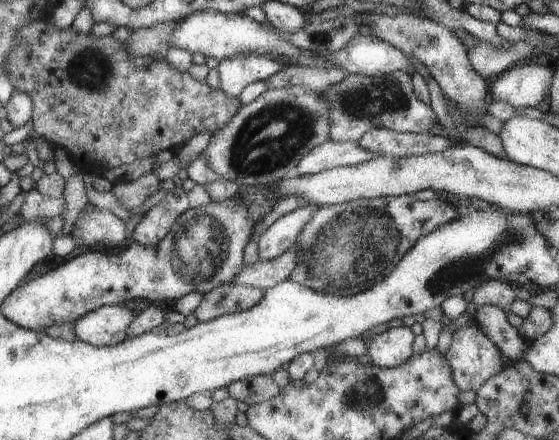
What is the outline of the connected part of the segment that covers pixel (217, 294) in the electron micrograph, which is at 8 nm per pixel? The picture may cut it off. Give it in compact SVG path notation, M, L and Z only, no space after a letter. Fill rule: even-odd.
M232 283L218 285L204 294L204 298L193 313L199 322L206 322L220 315L231 315L248 310L260 302L264 294L262 289L244 285Z

